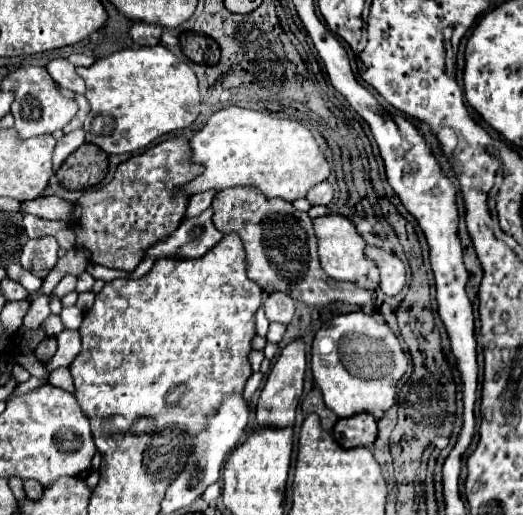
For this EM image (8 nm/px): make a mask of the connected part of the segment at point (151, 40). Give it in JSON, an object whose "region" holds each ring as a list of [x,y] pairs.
{"region":[[[132,21],[132,25],[130,25],[130,37],[132,37],[132,41],[136,45],[142,45],[142,47],[158,45],[162,31],[164,31],[162,27],[150,25],[150,23],[144,23],[144,21]]]}

